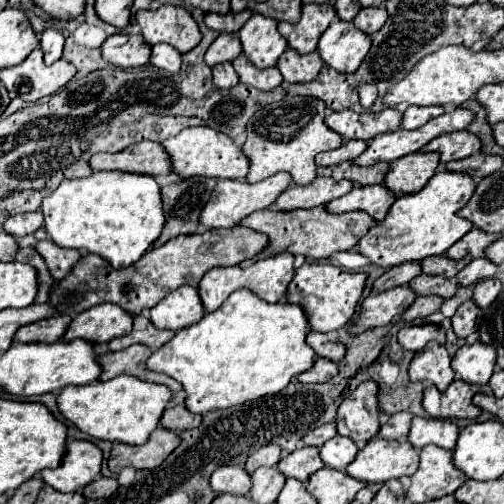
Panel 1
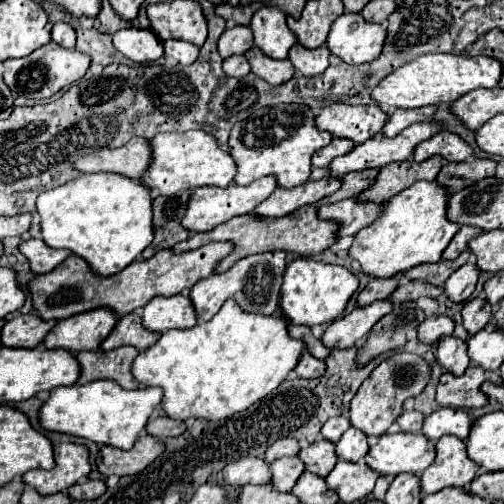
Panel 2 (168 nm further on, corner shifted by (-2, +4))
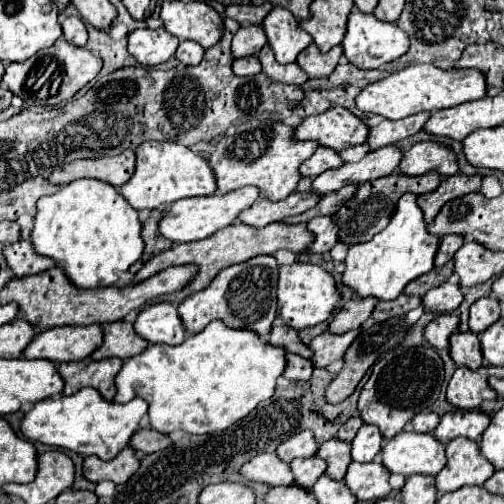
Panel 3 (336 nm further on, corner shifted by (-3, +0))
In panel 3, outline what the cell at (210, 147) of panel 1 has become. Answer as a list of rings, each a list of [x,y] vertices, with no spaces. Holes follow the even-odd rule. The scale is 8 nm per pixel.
[[[147,141],[139,145],[135,153],[137,153],[135,173],[123,187],[119,187],[119,191],[139,211],[159,209],[185,197],[211,195],[217,191],[217,181],[215,181],[215,173],[211,171],[211,163],[181,143]]]

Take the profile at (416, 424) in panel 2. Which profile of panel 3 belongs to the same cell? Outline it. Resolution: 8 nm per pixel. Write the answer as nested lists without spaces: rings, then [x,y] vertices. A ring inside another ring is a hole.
[[[417,413],[413,419],[411,419],[411,425],[413,425],[413,431],[417,433],[433,433],[433,429],[437,427],[439,423],[439,415],[437,413]]]

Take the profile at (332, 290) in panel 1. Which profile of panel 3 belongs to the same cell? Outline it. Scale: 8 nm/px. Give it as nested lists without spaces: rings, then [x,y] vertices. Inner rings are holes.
[[[293,263],[283,265],[279,269],[279,285],[277,285],[277,307],[283,317],[283,321],[293,329],[305,329],[315,327],[319,323],[325,323],[333,309],[341,301],[341,293],[337,289],[337,283],[331,273],[327,273],[321,265],[313,263]]]

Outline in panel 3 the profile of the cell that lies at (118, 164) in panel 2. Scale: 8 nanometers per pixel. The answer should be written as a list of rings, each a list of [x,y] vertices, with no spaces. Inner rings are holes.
[[[127,149],[115,157],[81,159],[81,161],[73,161],[63,167],[57,167],[51,173],[51,181],[57,185],[67,185],[75,179],[91,177],[91,179],[111,183],[113,187],[121,187],[133,177],[133,171],[135,171],[135,151]]]

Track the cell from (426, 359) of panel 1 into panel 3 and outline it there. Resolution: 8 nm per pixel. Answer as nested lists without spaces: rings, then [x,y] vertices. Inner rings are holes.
[[[471,331],[451,335],[449,355],[457,365],[463,365],[463,367],[469,367],[469,369],[479,369],[481,361],[483,361],[479,339]]]

